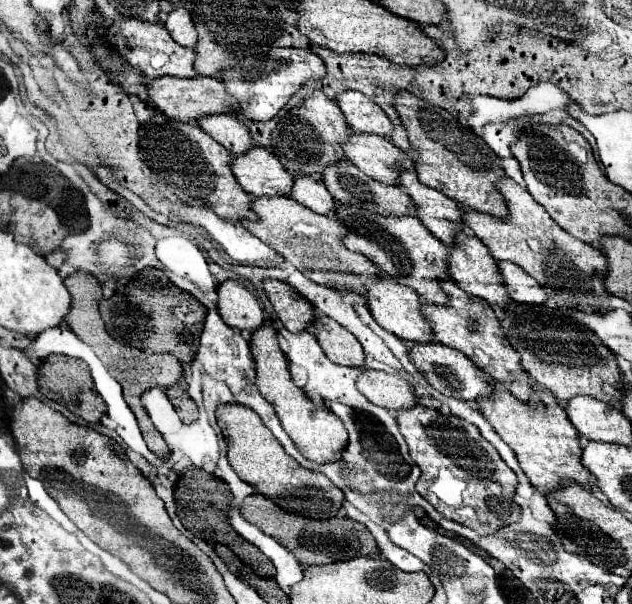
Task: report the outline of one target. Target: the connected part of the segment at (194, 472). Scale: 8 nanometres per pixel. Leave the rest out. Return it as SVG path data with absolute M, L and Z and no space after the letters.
M189 469L181 475L181 479L177 483L175 499L177 499L177 515L181 517L187 531L191 531L195 537L199 537L207 543L227 545L231 551L235 551L235 555L239 555L239 559L243 563L251 565L253 571L257 571L261 577L275 577L273 563L261 551L257 551L255 545L241 539L237 535L237 531L229 525L227 511L231 509L231 491L229 491L227 483L223 483L221 479L213 477L211 473L201 471L201 469Z

